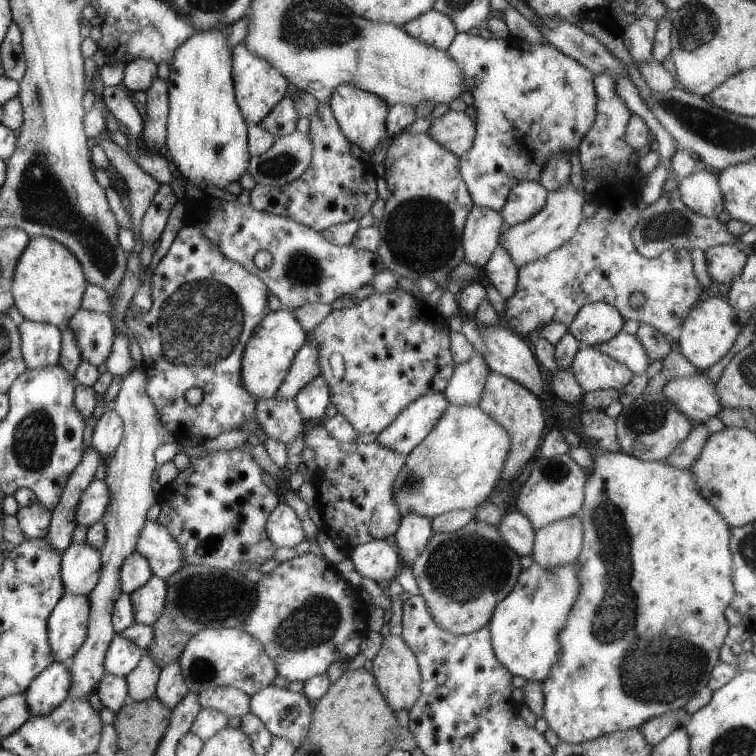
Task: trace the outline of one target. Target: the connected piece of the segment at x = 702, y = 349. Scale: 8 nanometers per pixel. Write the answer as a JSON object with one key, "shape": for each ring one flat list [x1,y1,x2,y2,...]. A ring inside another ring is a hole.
{"shape":[[708,298,705,302,700,301,695,308,692,308,686,321,682,324,682,334,677,341,678,350,698,371,707,372,735,346,743,327,739,315,726,300]]}

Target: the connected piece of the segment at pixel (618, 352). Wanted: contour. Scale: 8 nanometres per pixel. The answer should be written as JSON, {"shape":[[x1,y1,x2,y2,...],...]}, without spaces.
{"shape":[[624,331,596,348,600,353,609,355,625,365,633,374,642,374,651,366,649,355,640,340]]}

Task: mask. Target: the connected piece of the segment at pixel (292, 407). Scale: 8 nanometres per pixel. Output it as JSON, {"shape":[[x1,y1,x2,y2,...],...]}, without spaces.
{"shape":[[295,398,258,399,256,415,258,424,268,437,286,444,301,434,305,422]]}

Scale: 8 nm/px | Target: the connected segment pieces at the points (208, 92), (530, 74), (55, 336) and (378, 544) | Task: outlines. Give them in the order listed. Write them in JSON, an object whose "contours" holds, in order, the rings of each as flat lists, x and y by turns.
{"contours":[[[221,25,219,29,196,31,179,47,171,59,170,74,166,78,169,114,167,117,167,136,165,152,181,171,186,182,225,187,238,181,247,172,251,155,248,149,247,126,235,98,233,82,232,48,228,45,230,26]],[[458,33,446,50,451,58,462,64,465,86,474,97,478,112,477,134,473,146,459,158,459,170,473,205,498,212,518,182,540,179,551,155,566,153,570,158,596,119,598,98,593,82,596,74,549,43,530,44,526,41,526,35,511,34,507,38,485,40,479,35]],[[25,320,20,324,21,352,27,369,59,364,61,329,47,323]],[[386,539,360,544,348,552,348,558,362,577,374,580,381,586,394,580,403,565,396,549,390,546]]]}

